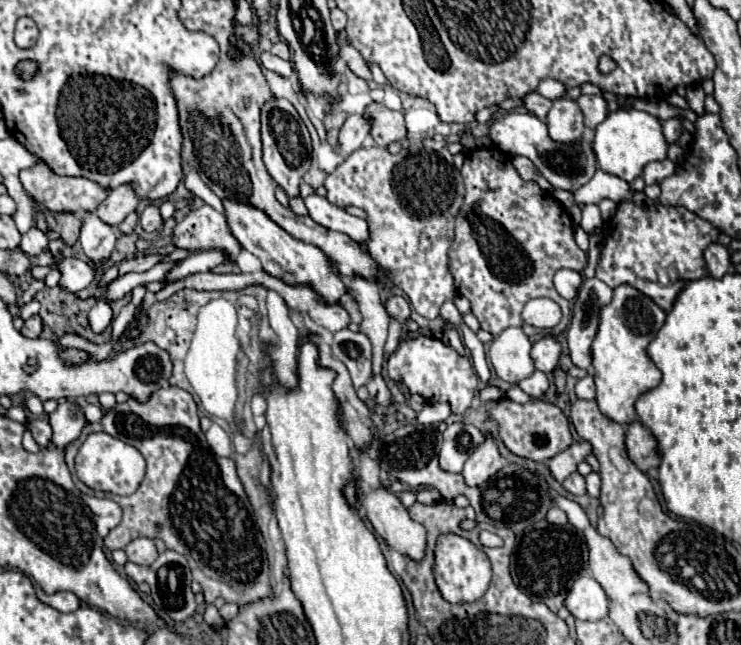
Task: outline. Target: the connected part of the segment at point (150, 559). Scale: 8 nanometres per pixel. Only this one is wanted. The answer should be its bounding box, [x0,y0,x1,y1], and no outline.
[124,537,158,565]

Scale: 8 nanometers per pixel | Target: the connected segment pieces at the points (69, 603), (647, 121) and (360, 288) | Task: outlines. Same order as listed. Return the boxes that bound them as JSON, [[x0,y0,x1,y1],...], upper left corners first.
[[36,587,80,613],[592,109,668,183],[348,275,390,373]]

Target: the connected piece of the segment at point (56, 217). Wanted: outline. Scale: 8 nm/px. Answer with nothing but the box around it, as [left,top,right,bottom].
[36,211,82,245]

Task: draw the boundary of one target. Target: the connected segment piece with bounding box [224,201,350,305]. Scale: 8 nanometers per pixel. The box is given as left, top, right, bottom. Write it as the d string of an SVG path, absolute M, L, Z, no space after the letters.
M224 201L226 207L226 219L232 229L232 235L238 239L238 243L256 255L264 267L264 271L280 281L284 281L290 287L310 287L318 301L324 305L338 305L342 295L346 295L350 289L346 287L344 279L340 277L338 269L332 265L332 261L314 245L298 241L296 237L290 237L282 227L278 227L268 215L258 211L252 205L242 205L236 201Z

